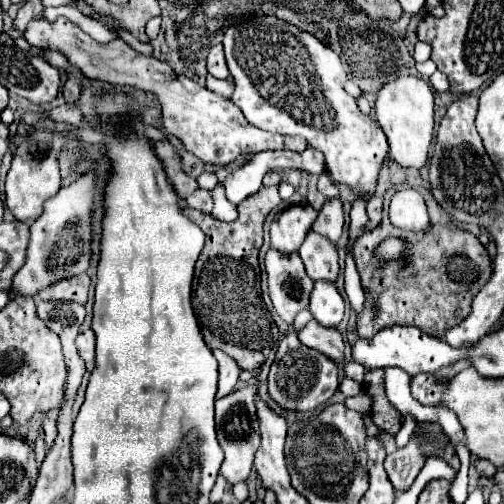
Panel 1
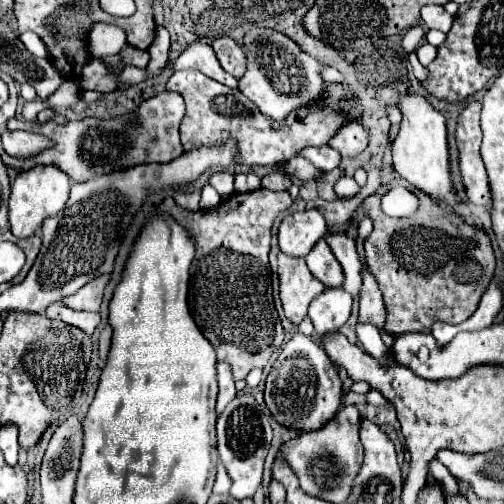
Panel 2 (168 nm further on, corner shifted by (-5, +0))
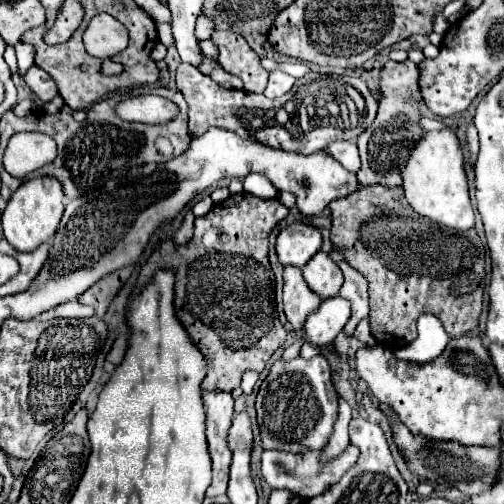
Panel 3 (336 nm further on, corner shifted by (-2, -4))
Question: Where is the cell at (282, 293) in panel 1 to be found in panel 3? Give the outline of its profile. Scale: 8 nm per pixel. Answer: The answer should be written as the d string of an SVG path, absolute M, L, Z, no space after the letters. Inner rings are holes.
M296 266L284 268L284 312L294 330L302 330L308 314L320 306L320 298L308 288L302 270Z

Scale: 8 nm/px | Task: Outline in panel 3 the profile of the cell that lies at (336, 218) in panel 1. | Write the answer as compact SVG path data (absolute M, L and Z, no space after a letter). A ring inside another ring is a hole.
M344 260L340 262L340 270L344 272L344 284L340 288L340 296L350 300L352 304L352 316L344 326L344 334L352 336L358 322L368 316L368 282L360 272L356 272Z

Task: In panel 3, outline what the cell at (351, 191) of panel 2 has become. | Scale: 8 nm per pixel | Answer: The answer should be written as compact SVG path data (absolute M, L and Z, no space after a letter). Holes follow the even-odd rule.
M388 60L380 68L380 110L376 120L364 134L358 136L358 148L360 148L360 158L362 158L362 168L358 170L358 182L360 184L382 184L388 188L402 186L400 170L408 158L408 150L416 146L418 138L424 136L424 128L420 126L420 68L406 60L406 62L392 62Z

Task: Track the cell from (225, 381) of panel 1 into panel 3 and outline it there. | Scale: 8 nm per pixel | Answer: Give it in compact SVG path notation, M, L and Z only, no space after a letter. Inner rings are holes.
M202 392L206 408L206 440L212 458L212 484L206 496L226 494L232 452L228 450L228 426L232 426L234 400L230 392Z

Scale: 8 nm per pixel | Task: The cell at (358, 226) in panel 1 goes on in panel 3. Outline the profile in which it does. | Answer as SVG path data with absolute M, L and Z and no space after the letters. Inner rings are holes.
M332 142L326 152L336 158L346 170L350 172L358 172L360 168L360 156L358 156L358 148L356 142Z

